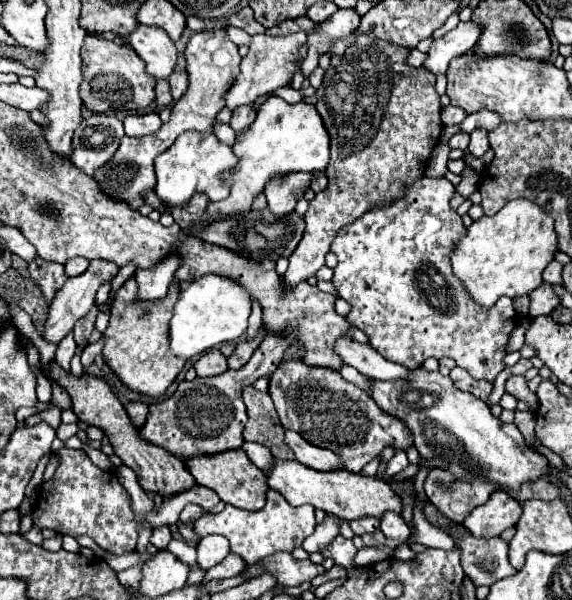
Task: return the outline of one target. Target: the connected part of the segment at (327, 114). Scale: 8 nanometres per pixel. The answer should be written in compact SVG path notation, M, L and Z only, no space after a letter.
M358 35L356 43L350 45L344 55L332 55L330 69L324 73L322 85L316 89L316 109L330 135L330 163L326 167L328 187L310 201L304 215L306 231L296 251L290 255L288 271L282 275L282 287L292 289L300 281L312 277L322 265L330 251L330 243L340 227L356 221L372 207L384 207L406 193L406 187L424 175L428 157L436 147L442 131L440 121L440 95L434 91L434 75L426 69L414 69L406 65L410 49L394 47L374 35Z

